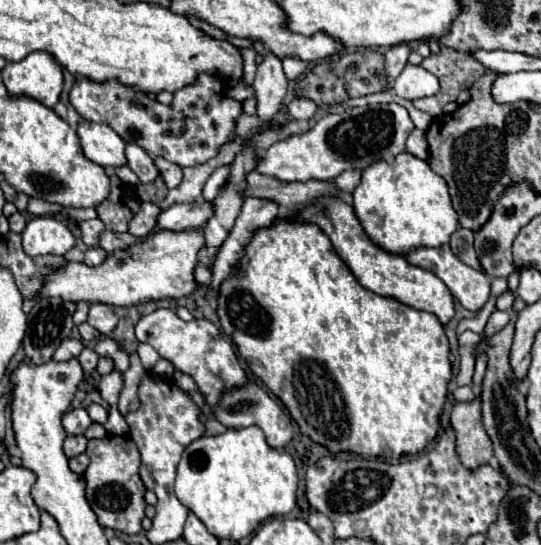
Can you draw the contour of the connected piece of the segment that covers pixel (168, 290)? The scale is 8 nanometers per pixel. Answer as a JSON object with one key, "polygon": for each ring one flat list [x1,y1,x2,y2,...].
{"polygon":[[155,230,147,240,139,242,137,246,109,254,107,260,97,268,85,266,83,262,67,262,65,268,49,274,37,298,23,302,23,311,28,314,33,304,45,296,59,296,63,300,89,302,89,304,103,302,113,306,133,306,145,300,189,296,197,288,193,270,201,246,203,246,203,230,197,232]]}

